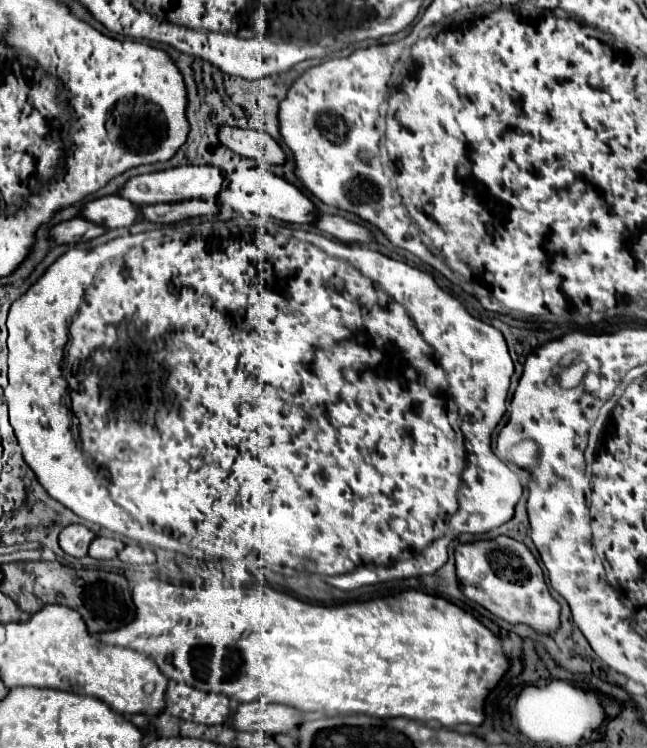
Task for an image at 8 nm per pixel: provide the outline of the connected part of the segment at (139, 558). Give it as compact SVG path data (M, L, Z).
M126 545L120 551L118 559L124 561L124 563L140 565L140 563L154 563L156 561L156 555L154 555L152 549L146 549L146 547L140 547L140 545Z

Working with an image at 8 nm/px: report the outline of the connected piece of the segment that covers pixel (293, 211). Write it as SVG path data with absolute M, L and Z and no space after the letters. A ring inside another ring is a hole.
M260 167L240 169L236 173L228 173L226 179L228 179L226 189L220 193L220 203L224 207L232 207L240 213L248 211L258 217L274 217L284 223L296 223L296 225L306 225L306 223L312 225L316 221L318 215L316 205L298 187L284 181L282 177L276 177L266 169Z

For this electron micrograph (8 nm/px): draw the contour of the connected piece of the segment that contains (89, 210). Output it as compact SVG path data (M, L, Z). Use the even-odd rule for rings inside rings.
M108 195L102 199L94 199L94 201L86 203L82 215L86 219L92 219L92 223L104 225L108 229L130 227L142 219L140 207L130 203L122 195Z

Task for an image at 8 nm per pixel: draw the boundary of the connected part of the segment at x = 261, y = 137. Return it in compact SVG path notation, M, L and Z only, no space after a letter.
M222 127L220 141L226 147L230 147L234 153L256 159L260 167L272 167L272 165L286 163L286 155L282 147L264 131Z

